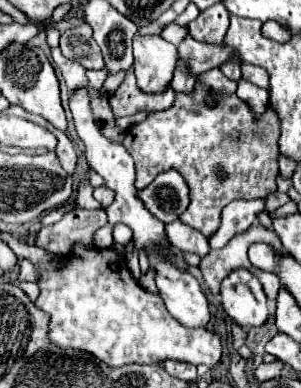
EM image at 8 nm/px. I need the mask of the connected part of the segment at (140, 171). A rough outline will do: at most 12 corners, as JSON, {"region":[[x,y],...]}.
{"region":[[178,93],[124,135],[135,187],[166,169],[210,237],[234,199],[278,189],[280,124],[236,95]]}

